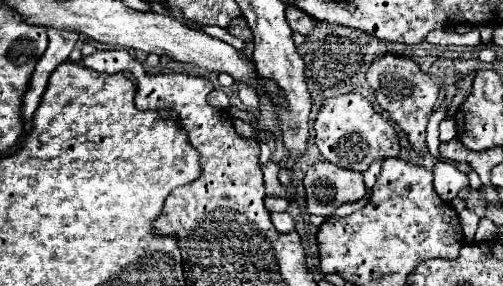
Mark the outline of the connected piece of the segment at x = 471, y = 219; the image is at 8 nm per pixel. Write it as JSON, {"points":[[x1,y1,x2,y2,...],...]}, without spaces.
{"points":[[465,208,463,212,459,212,459,218,461,218,461,226,463,226,463,234,465,234,467,242,473,242,473,236,475,236,475,230,477,230,477,222,479,222,479,216]]}

